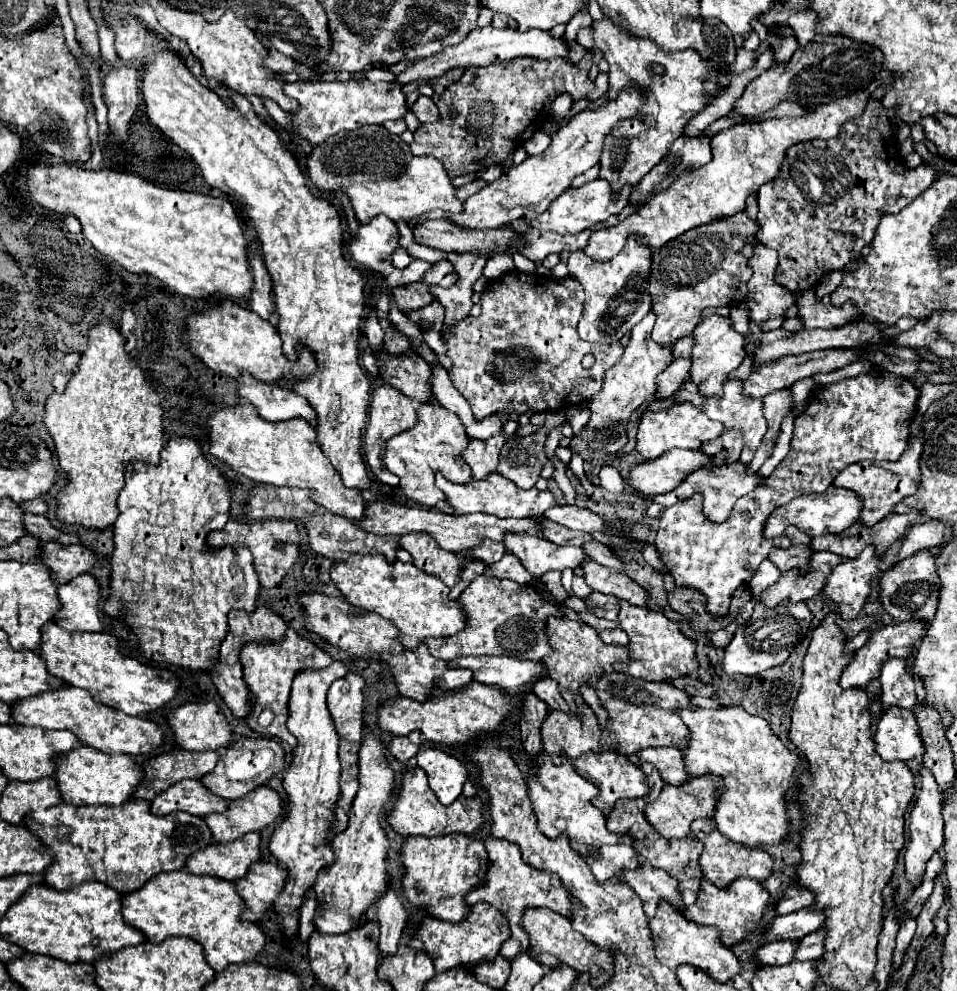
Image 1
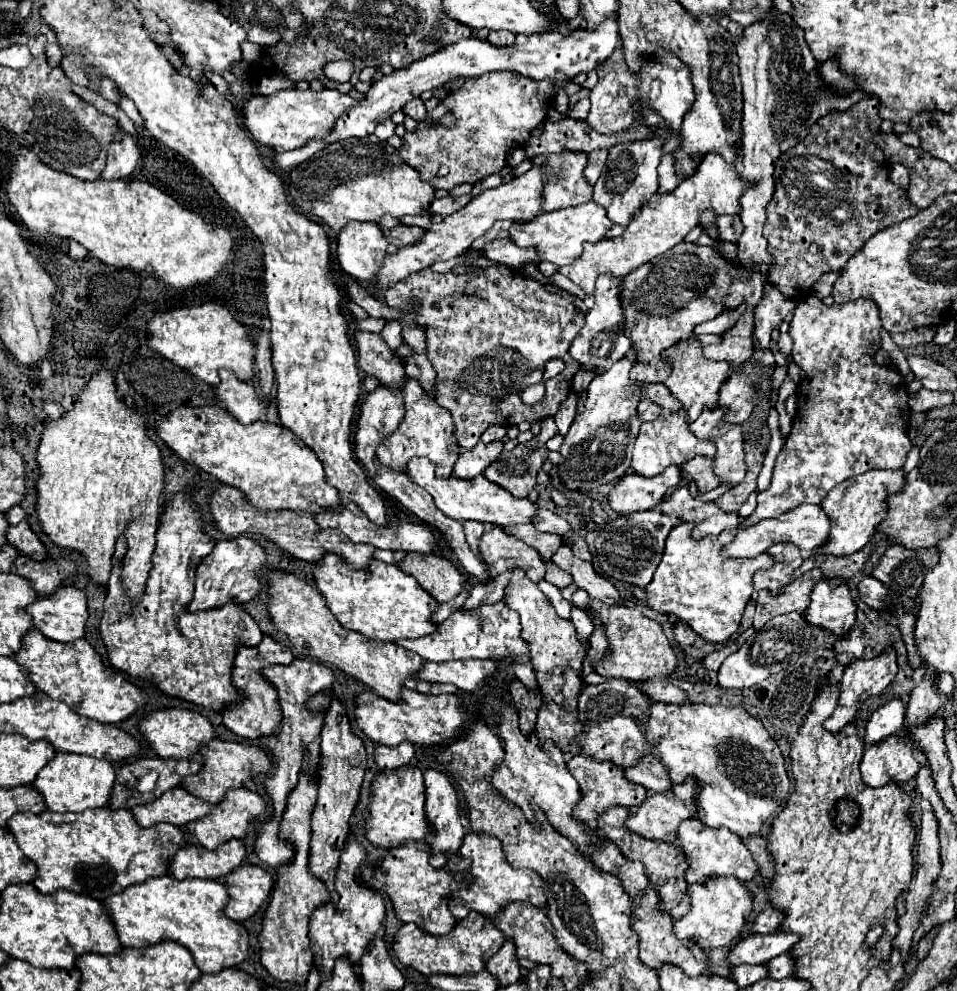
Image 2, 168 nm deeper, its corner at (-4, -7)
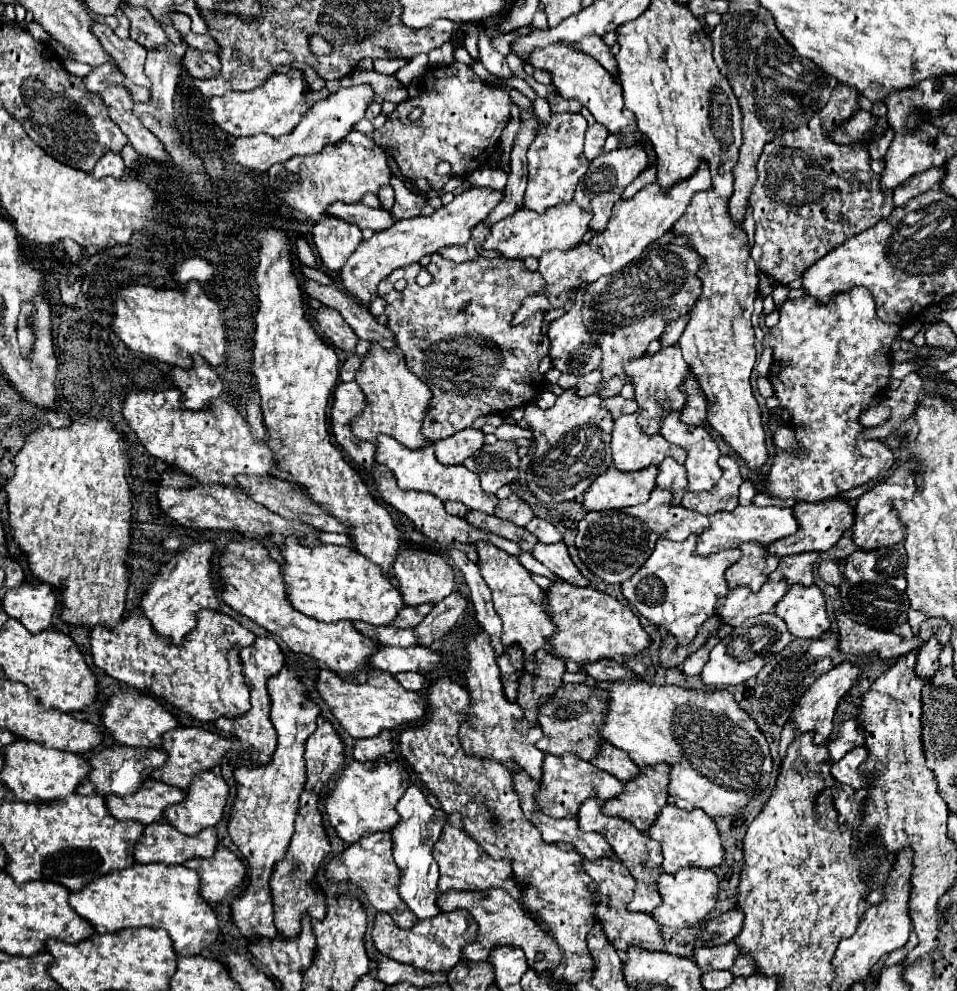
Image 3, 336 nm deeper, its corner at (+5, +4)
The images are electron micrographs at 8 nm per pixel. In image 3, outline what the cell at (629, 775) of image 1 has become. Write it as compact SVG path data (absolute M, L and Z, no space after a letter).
M574 753L566 755L546 755L544 757L544 775L542 775L542 787L536 793L538 807L550 815L550 817L576 817L578 807L584 799L596 797L600 801L612 799L624 791L624 783L620 779L614 779L614 775L598 769L590 761L580 759Z

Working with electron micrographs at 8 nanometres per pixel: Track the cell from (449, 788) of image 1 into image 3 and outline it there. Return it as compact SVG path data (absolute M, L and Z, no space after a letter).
M410 785L406 789L404 797L398 801L398 813L400 813L400 823L392 829L392 839L394 839L394 861L402 869L400 895L418 919L428 919L440 913L440 907L436 903L438 863L432 857L432 847L440 839L448 815L442 809L434 809L428 803L426 793L418 785Z

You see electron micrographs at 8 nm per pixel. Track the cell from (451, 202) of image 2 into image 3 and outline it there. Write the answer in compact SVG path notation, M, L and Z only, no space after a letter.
M398 177L392 179L392 187L394 187L394 193L396 193L396 203L392 207L392 213L398 215L398 219L420 215L422 207L428 205L428 197L412 193L408 187L404 187L404 183Z

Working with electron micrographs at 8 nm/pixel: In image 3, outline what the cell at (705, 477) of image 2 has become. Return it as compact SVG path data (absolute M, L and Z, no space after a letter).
M666 457L666 459L658 465L658 469L660 469L660 473L658 473L656 485L674 491L674 503L680 503L682 497L688 493L686 467L680 465L680 463L676 463L674 457Z

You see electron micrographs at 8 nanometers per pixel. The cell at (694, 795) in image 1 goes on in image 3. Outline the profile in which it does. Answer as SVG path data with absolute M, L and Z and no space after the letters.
M662 763L658 767L644 767L638 777L634 777L626 783L624 791L618 797L614 797L602 805L602 813L626 819L642 833L648 833L650 827L654 825L654 819L662 811L662 807L668 805L668 785L670 785L670 767L666 763Z

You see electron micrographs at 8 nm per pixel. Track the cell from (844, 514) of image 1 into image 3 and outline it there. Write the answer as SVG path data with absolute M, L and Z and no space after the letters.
M748 505L748 507L736 507L734 511L722 511L722 513L714 513L710 515L710 527L706 529L706 533L700 535L700 543L696 547L696 553L700 555L710 555L710 553L718 553L724 549L732 549L732 547L740 547L746 541L762 541L762 543L774 543L782 537L794 535L798 531L798 521L794 517L794 509L792 507L756 507L756 505Z

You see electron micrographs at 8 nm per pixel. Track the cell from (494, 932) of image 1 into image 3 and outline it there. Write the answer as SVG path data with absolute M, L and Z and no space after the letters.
M456 909L450 913L442 911L432 919L416 923L412 929L400 929L388 913L378 913L372 929L372 939L382 955L398 963L410 963L418 969L428 971L450 971L456 963L462 961L464 947L476 941L476 931L478 925L474 923L472 915L464 909Z

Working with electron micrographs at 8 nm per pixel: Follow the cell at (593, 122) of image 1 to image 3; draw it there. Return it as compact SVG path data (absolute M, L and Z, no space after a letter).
M470 187L470 189L462 191L460 195L456 195L448 205L434 211L432 215L402 219L394 227L374 233L372 239L364 239L358 245L358 251L354 251L354 255L346 261L346 267L342 267L342 271L340 271L342 285L360 303L370 305L370 301L376 295L378 283L384 277L388 277L394 269L418 263L424 255L432 255L446 245L468 243L470 231L480 221L486 219L486 215L502 201L502 197L504 197L504 191L498 191L492 187Z

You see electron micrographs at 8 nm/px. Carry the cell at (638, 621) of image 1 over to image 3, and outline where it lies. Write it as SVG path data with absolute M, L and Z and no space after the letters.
M552 583L548 589L546 603L548 603L550 617L554 619L554 623L558 627L556 635L552 635L552 639L548 643L552 645L554 655L558 655L558 657L566 657L566 659L570 657L580 665L596 663L598 659L604 659L604 657L624 661L650 647L650 635L644 631L644 627L640 625L640 619L632 613L632 609L628 605L622 605L618 599L614 599L606 593L600 593L592 587L574 587L570 583Z

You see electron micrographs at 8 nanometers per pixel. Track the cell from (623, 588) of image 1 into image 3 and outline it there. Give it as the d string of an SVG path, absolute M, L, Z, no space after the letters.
M536 543L532 555L544 563L552 573L556 573L558 577L562 577L564 581L578 585L578 587L588 587L590 581L580 573L580 569L574 565L568 547L564 543L554 543L554 545L546 545L546 543Z

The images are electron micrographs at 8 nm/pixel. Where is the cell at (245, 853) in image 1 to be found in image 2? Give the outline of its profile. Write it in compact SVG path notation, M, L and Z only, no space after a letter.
M227 840L215 850L207 850L199 844L185 844L169 858L169 872L177 878L221 878L245 860L245 846L241 840Z

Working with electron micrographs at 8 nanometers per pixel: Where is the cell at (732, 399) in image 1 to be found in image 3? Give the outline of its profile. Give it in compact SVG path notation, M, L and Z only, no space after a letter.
M668 411L664 421L662 421L662 427L660 427L660 433L664 439L668 439L670 443L674 445L682 445L686 451L688 451L688 459L684 463L686 471L688 471L688 481L690 481L690 491L710 491L710 487L714 487L718 483L718 479L722 477L722 469L718 467L718 457L720 457L720 449L718 449L718 443L714 441L714 437L710 435L710 431L704 427L704 425L686 425L682 419L680 419L682 411Z

